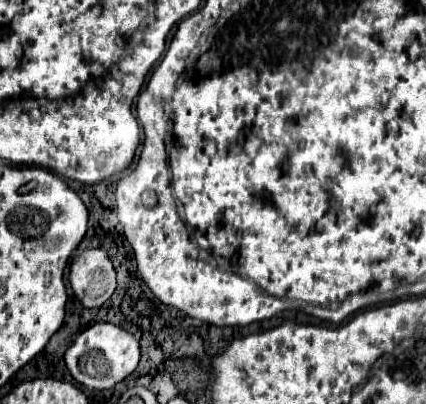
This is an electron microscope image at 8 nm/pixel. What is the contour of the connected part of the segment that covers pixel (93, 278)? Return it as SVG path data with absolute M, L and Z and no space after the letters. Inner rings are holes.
M102 249L76 255L70 263L70 287L88 309L102 307L116 289L116 273L110 257Z

